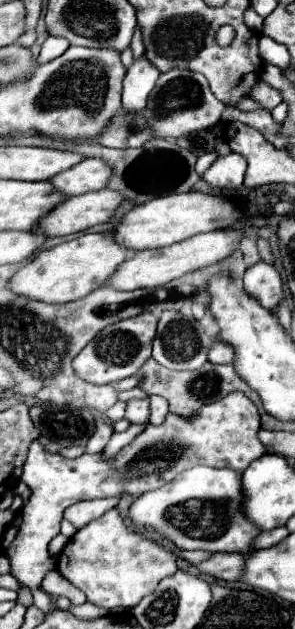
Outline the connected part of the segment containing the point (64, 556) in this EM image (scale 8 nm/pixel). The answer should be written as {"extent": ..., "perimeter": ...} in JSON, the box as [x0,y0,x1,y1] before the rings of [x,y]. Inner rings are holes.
{"extent":[56,509,178,609],"perimeter":[[[110,509],[102,517],[92,519],[88,525],[78,529],[58,555],[56,569],[74,587],[84,591],[92,605],[102,609],[116,605],[130,609],[144,595],[150,595],[160,579],[178,571],[174,553],[138,533],[128,531],[118,509]]]}

